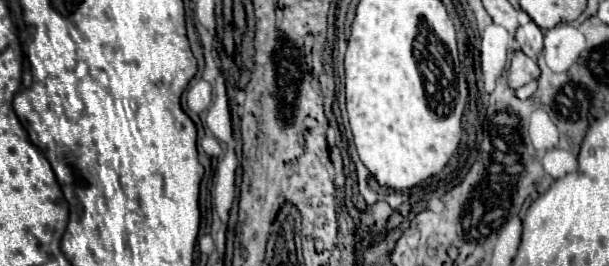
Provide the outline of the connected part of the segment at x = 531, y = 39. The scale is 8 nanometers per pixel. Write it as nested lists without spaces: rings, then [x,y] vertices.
[[[532,21],[526,25],[520,25],[516,31],[516,41],[518,41],[520,49],[532,59],[536,59],[542,53],[542,47],[544,47],[542,39],[544,39],[542,29]]]

